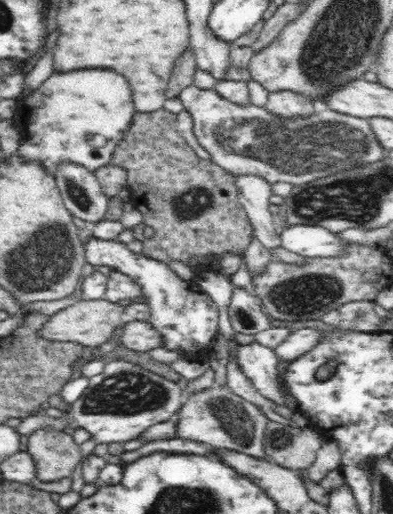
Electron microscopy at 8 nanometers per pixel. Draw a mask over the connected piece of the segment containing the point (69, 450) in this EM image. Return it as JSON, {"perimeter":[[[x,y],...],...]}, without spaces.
{"perimeter":[[[41,428],[30,432],[27,450],[37,466],[37,479],[57,481],[71,477],[82,459],[81,447],[63,430]]]}

